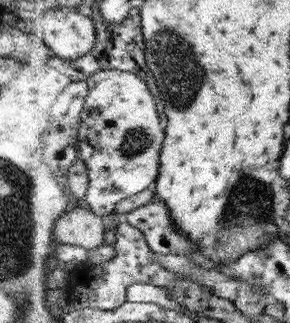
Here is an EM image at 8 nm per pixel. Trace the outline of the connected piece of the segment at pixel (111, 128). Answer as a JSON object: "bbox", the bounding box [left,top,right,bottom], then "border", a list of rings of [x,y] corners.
{"bbox":[80,70,167,217],"border":[[[103,70],[88,78],[90,95],[82,114],[80,126],[80,158],[84,160],[90,178],[88,194],[83,204],[96,214],[109,217],[115,214],[117,206],[127,198],[135,197],[145,190],[155,187],[161,174],[162,152],[167,128],[157,110],[157,99],[147,82],[137,73],[125,70]]]}

